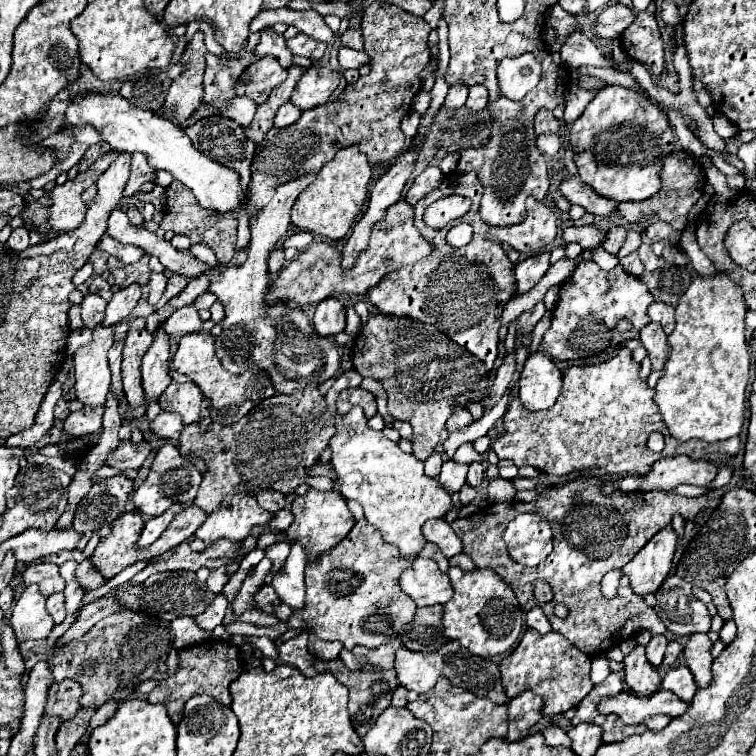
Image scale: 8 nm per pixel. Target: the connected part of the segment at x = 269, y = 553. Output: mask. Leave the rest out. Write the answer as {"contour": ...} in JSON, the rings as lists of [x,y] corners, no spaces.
{"contour":[[[280,541],[280,543],[272,543],[270,547],[266,547],[266,557],[272,561],[272,571],[278,573],[280,567],[284,565],[284,559],[288,557],[290,551],[288,542]]]}

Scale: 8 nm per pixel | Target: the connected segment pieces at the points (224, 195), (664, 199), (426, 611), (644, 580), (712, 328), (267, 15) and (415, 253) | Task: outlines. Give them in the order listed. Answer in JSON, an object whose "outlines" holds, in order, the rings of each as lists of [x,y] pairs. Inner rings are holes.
{"outlines":[[[[86,93],[82,99],[78,99],[76,103],[72,103],[66,109],[64,125],[66,127],[92,125],[98,129],[102,139],[106,143],[110,143],[110,147],[114,151],[144,153],[148,157],[150,165],[154,165],[154,169],[164,169],[164,171],[172,173],[174,179],[184,183],[188,189],[192,189],[194,197],[198,199],[198,203],[204,209],[210,209],[216,213],[230,213],[230,211],[236,213],[236,211],[246,209],[250,213],[250,217],[254,217],[254,213],[258,213],[254,209],[254,205],[250,205],[250,201],[248,201],[248,191],[242,191],[240,175],[234,169],[228,169],[228,167],[208,159],[206,155],[202,155],[192,145],[192,141],[186,137],[182,127],[178,127],[172,121],[162,119],[150,111],[130,105],[120,95],[110,97],[110,95],[100,95],[100,93]],[[240,195],[244,197],[242,201],[240,201]]],[[[684,151],[678,153],[678,155],[670,155],[662,165],[662,189],[654,197],[642,201],[642,203],[622,203],[622,205],[618,205],[618,215],[622,219],[630,221],[630,223],[636,223],[642,217],[650,217],[652,223],[662,219],[662,221],[670,223],[676,231],[682,231],[686,227],[690,207],[702,195],[704,183],[706,183],[706,177],[704,177],[704,171],[702,171],[698,159],[694,159],[690,153],[684,153]]],[[[442,605],[420,607],[414,619],[402,629],[400,639],[410,651],[436,651],[448,639],[442,633]]],[[[672,525],[660,529],[624,567],[634,593],[644,597],[646,593],[654,593],[662,585],[662,581],[670,573],[676,539],[678,537]]],[[[726,271],[716,275],[694,275],[688,289],[676,305],[676,329],[668,335],[670,353],[664,363],[664,375],[658,379],[654,403],[658,405],[662,419],[672,437],[678,441],[688,441],[692,437],[702,441],[722,441],[740,433],[744,423],[744,391],[750,373],[750,353],[744,337],[746,303],[740,285],[730,281]]],[[[290,7],[258,13],[258,17],[250,23],[250,33],[258,33],[264,27],[270,27],[274,23],[294,25],[298,31],[302,31],[302,33],[306,33],[306,35],[314,37],[316,41],[322,41],[322,43],[332,43],[332,39],[334,39],[332,29],[324,23],[322,15],[318,15],[314,9],[310,9],[310,11],[294,11]]],[[[400,199],[398,203],[394,203],[392,209],[386,211],[386,217],[382,217],[382,221],[378,221],[378,225],[374,225],[374,229],[372,229],[372,233],[370,233],[368,249],[358,255],[354,267],[350,267],[350,269],[342,269],[342,253],[338,251],[338,247],[334,247],[334,245],[330,245],[330,243],[326,243],[326,241],[314,241],[314,243],[312,243],[306,251],[302,251],[292,263],[284,265],[284,269],[278,273],[278,277],[270,283],[270,289],[268,289],[268,293],[266,293],[266,303],[284,303],[284,305],[290,305],[290,307],[300,307],[300,309],[304,309],[304,307],[316,307],[320,301],[324,301],[324,299],[328,299],[328,297],[334,297],[334,295],[340,295],[340,293],[366,295],[368,289],[374,287],[374,285],[378,285],[378,281],[380,281],[386,273],[394,271],[394,269],[398,269],[398,267],[402,267],[402,265],[406,265],[406,263],[416,263],[418,259],[422,259],[422,257],[426,257],[426,255],[430,253],[430,249],[432,249],[430,243],[424,241],[424,239],[420,237],[420,233],[416,231],[416,227],[412,225],[412,213],[414,213],[414,211],[412,211],[412,207],[406,203],[406,199]]]]}

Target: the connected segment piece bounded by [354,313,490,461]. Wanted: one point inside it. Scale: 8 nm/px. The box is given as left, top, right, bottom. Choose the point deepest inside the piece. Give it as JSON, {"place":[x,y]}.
{"place":[425,374]}

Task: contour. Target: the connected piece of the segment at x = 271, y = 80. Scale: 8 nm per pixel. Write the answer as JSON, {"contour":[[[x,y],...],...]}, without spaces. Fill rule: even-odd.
{"contour":[[[260,57],[256,63],[244,69],[242,77],[238,77],[234,85],[234,91],[260,105],[268,99],[272,89],[286,79],[286,75],[288,71],[282,69],[274,57]]]}

